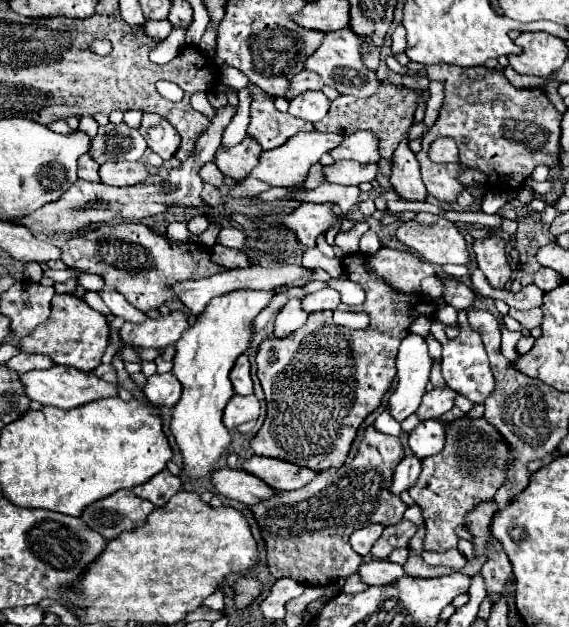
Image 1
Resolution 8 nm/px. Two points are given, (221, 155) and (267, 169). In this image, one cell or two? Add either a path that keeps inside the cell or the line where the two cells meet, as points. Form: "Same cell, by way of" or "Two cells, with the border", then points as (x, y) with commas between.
Two cells, with the border (234, 183), (240, 183), (245, 180), (245, 177), (248, 177), (248, 174), (260, 163), (260, 154), (263, 151)

